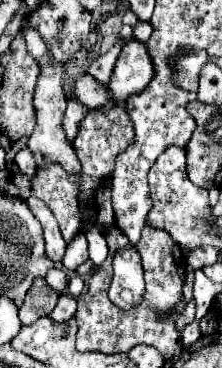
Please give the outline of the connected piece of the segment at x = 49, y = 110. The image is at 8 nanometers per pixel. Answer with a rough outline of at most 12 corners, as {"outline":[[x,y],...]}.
{"outline":[[25,26],[29,52],[41,62],[35,88],[37,164],[55,162],[69,174],[81,162],[63,134],[63,64]]}

